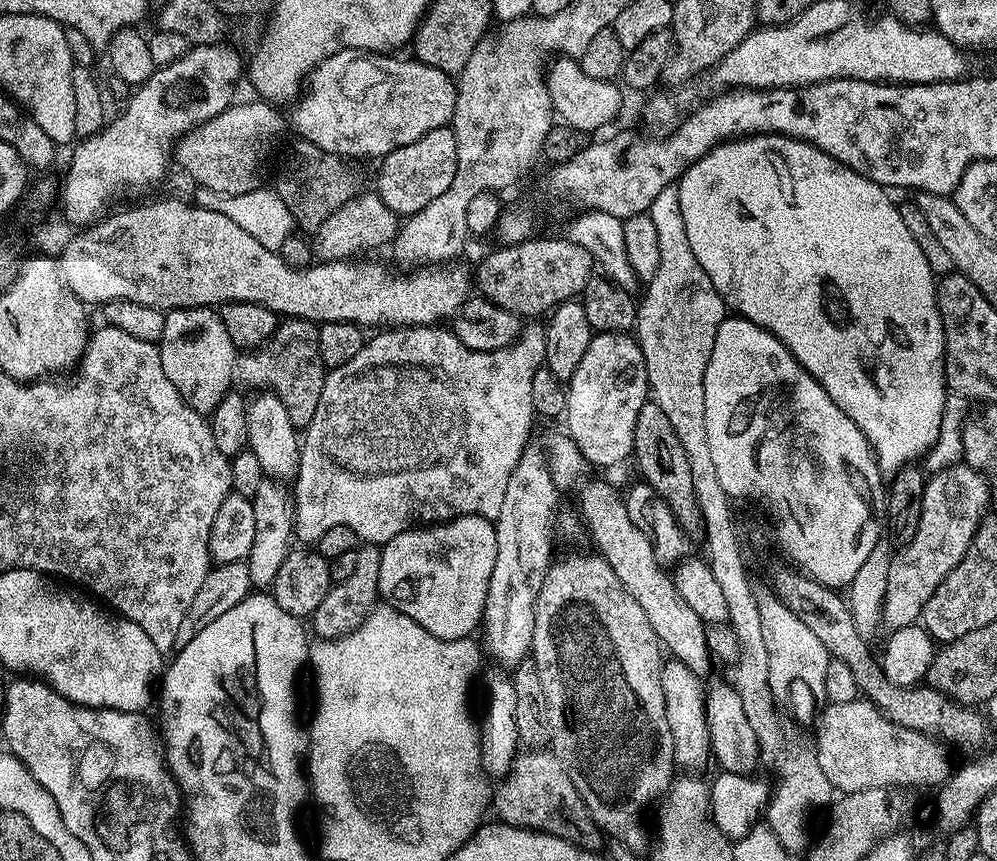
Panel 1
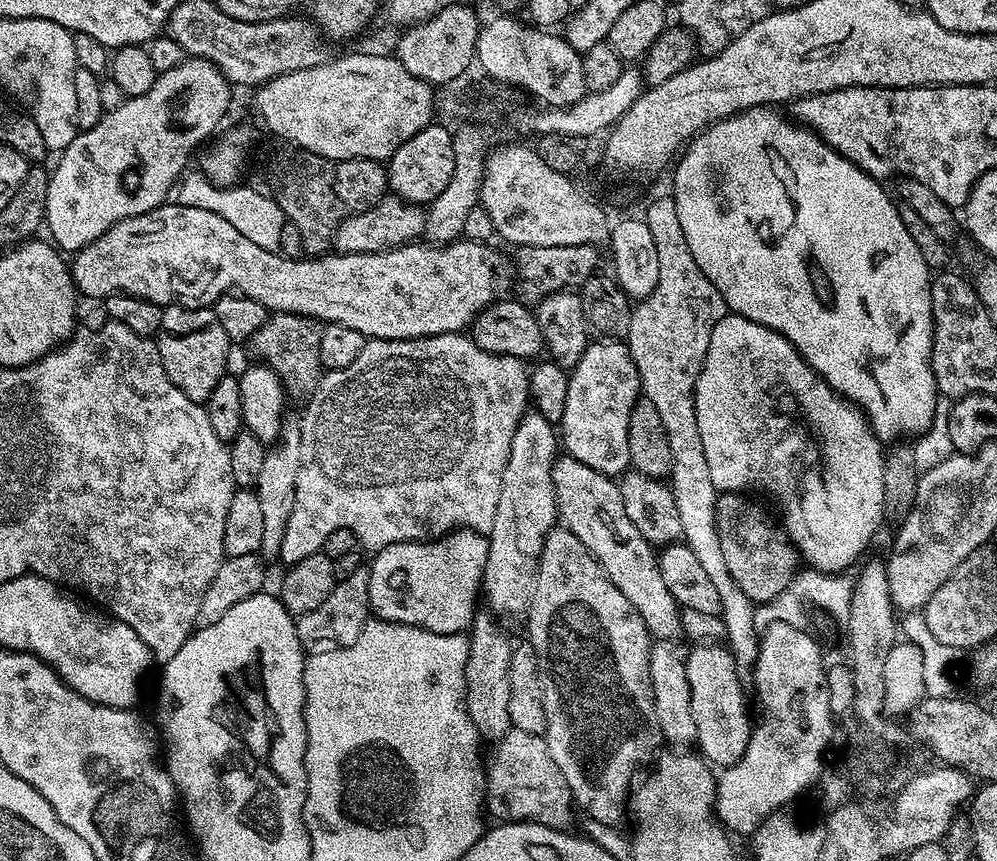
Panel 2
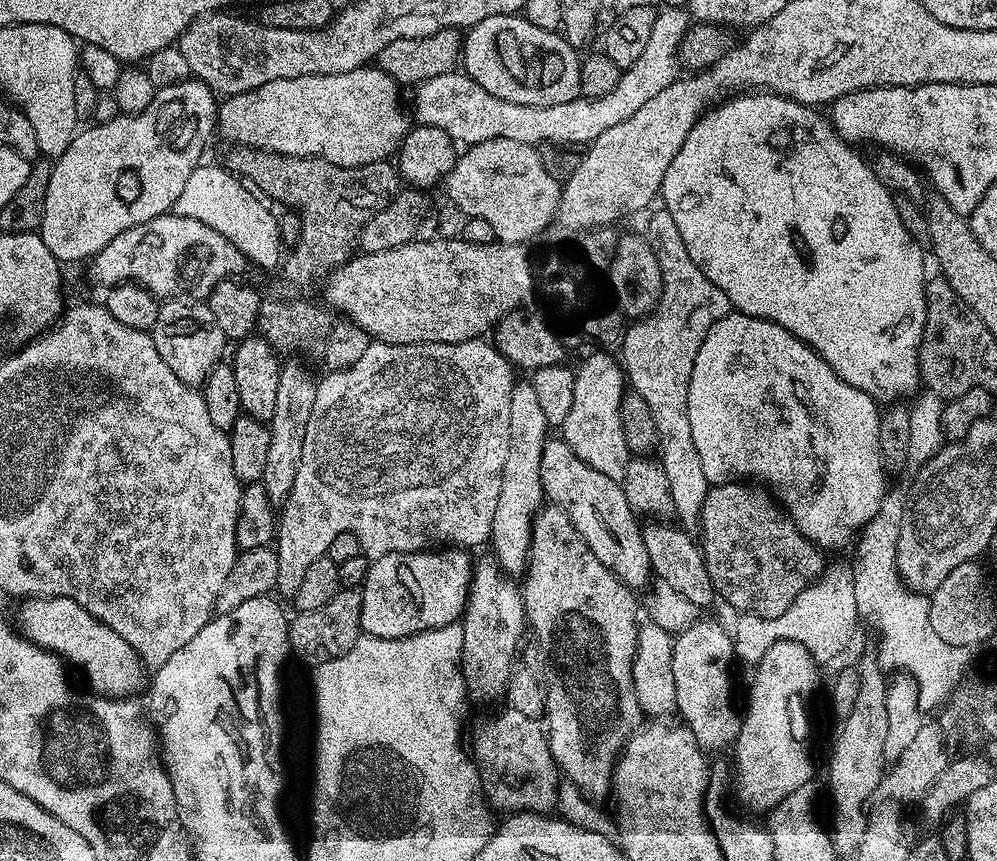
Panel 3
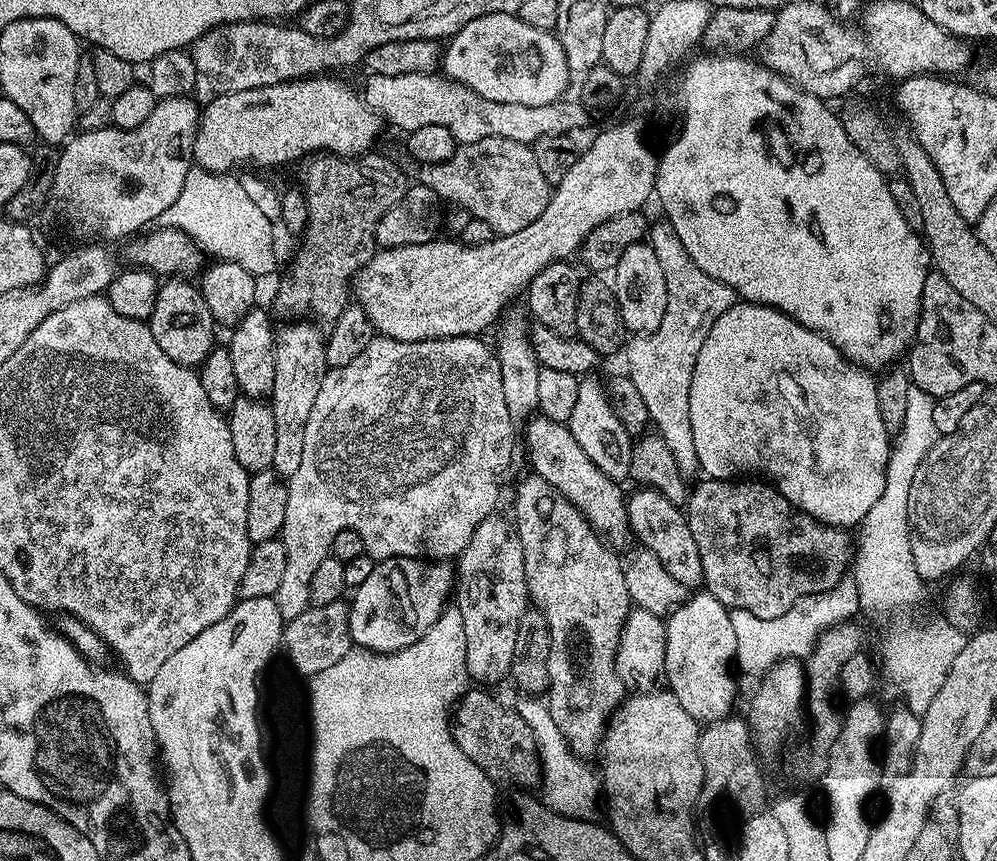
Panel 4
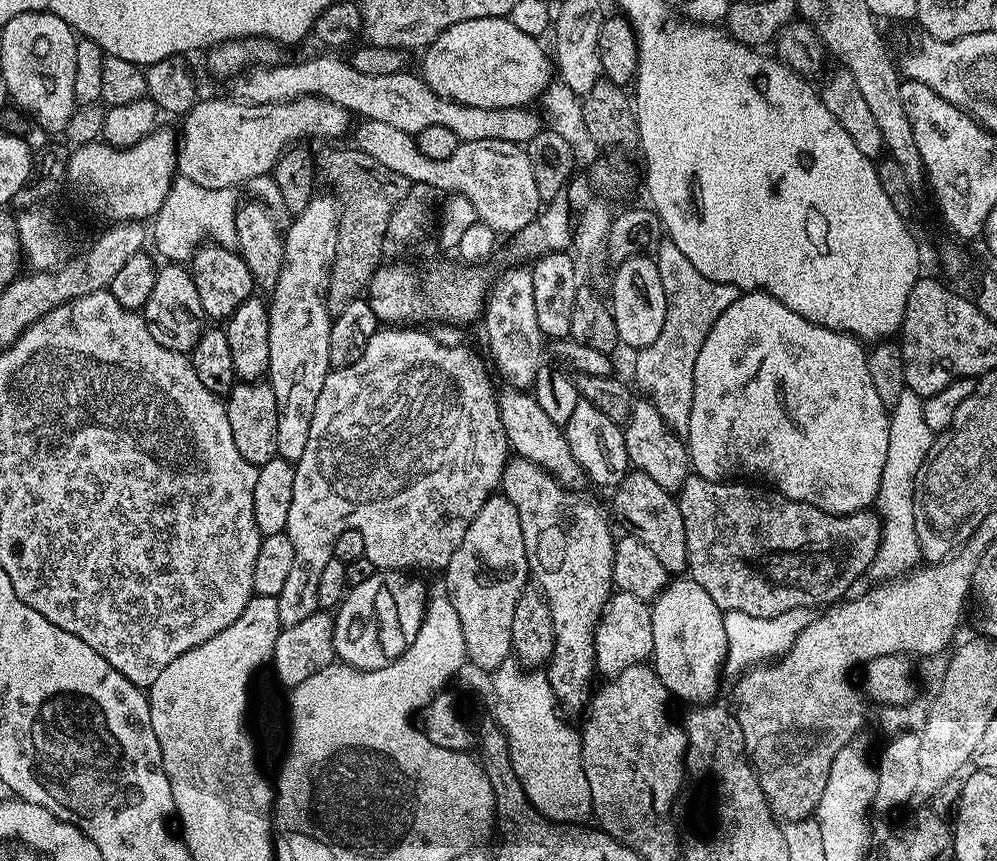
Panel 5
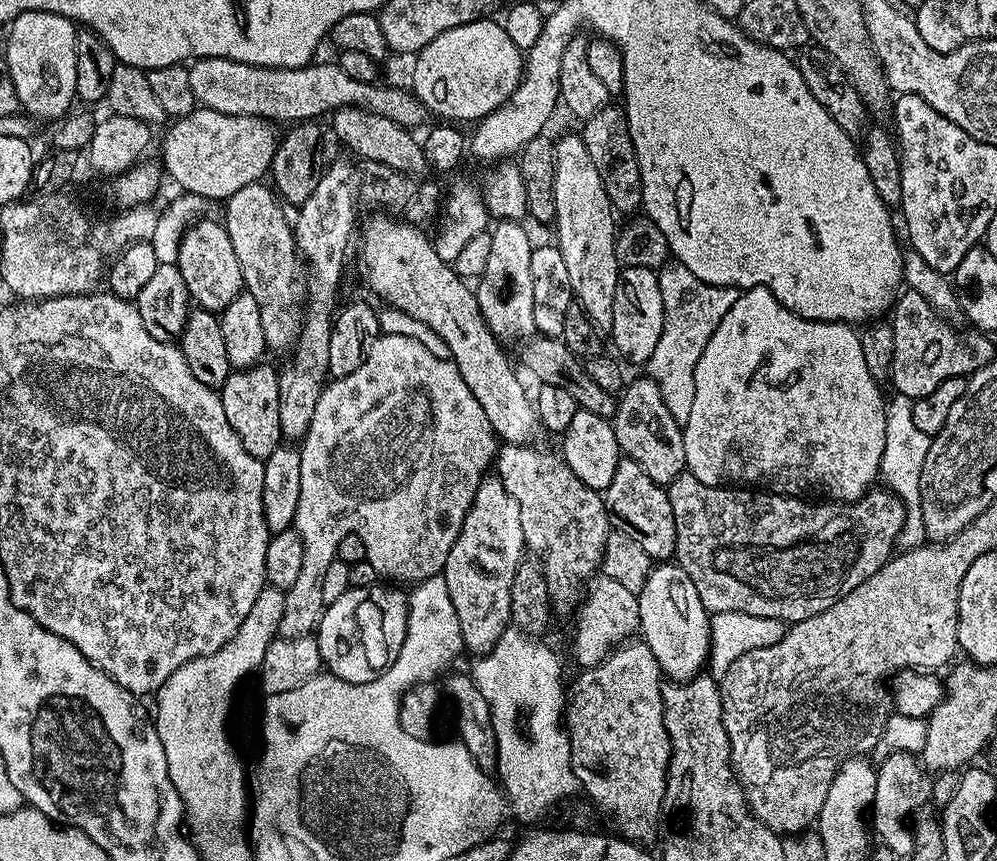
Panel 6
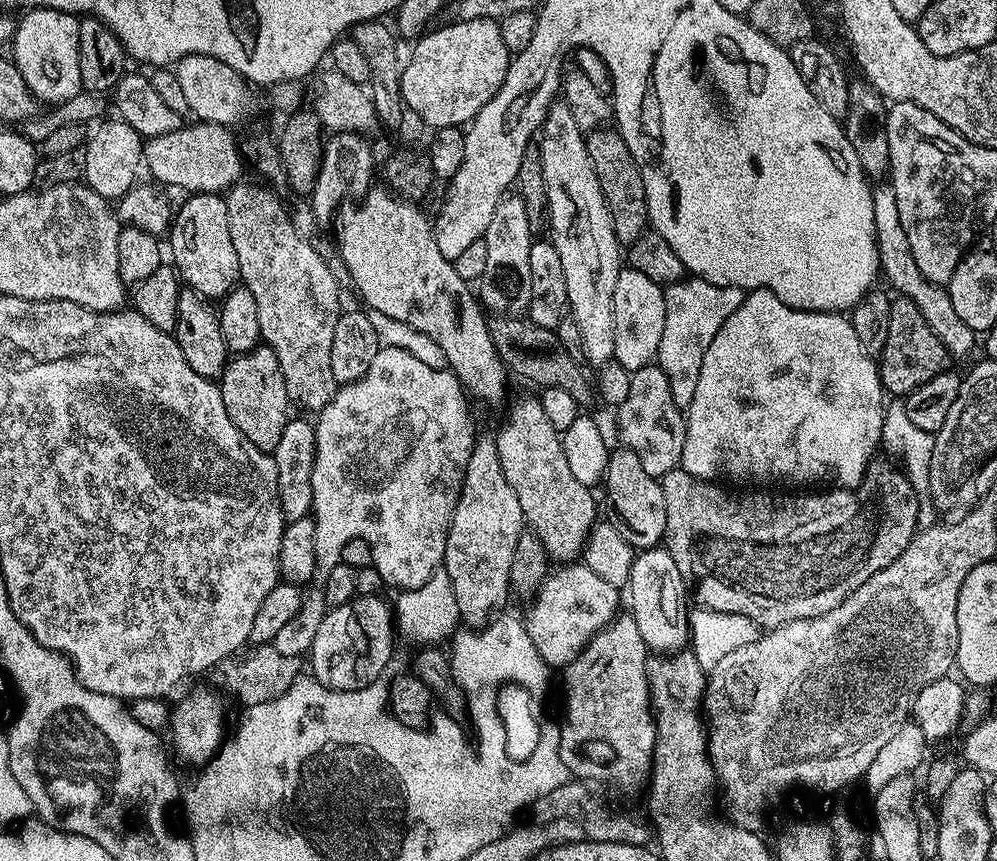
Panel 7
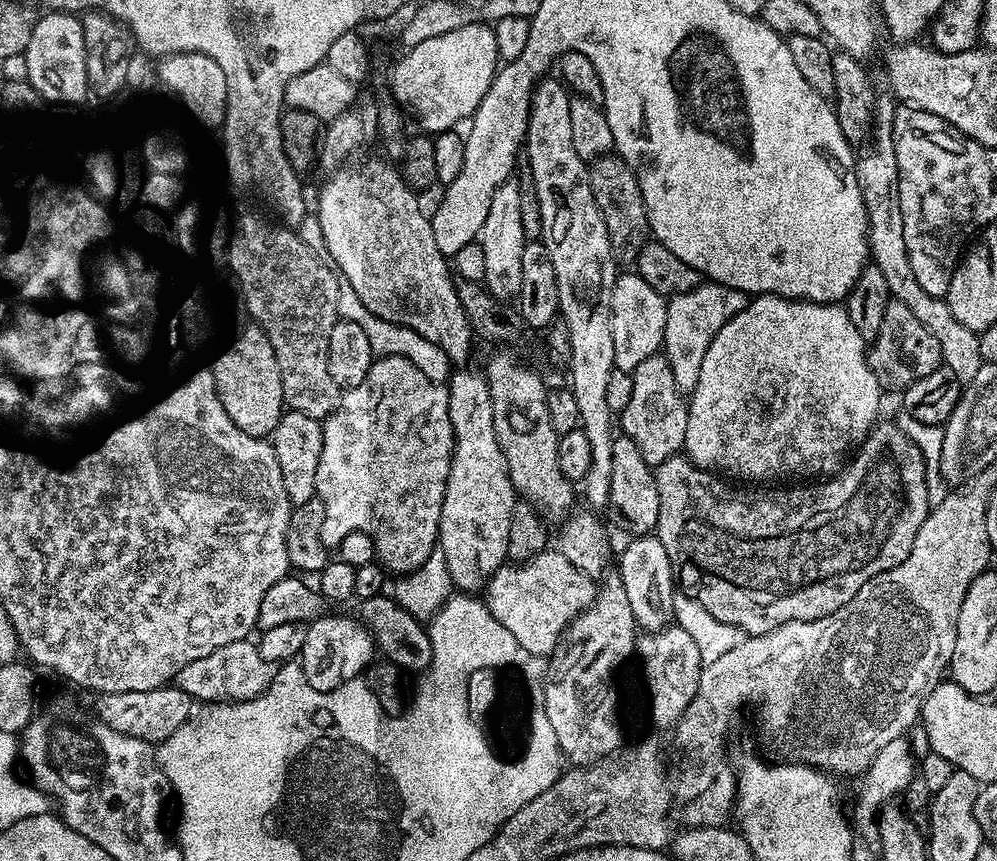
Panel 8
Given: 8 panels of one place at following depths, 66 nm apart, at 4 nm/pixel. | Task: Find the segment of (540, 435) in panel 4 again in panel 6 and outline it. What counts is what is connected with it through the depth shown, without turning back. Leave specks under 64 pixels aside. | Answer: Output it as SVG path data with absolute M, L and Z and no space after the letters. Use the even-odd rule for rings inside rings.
M380 214L384 216L372 216L368 221L363 221L362 231L358 236L358 244L360 240L360 260L364 263L364 276L368 279L368 284L373 288L374 291L377 292L378 295L384 299L383 303L390 308L397 308L398 310L402 310L406 314L410 314L410 318L418 318L418 322L426 322L426 326L430 326L430 330L434 330L434 334L438 334L438 338L442 338L442 342L446 342L446 346L448 347L448 355L453 364L458 366L458 370L462 374L462 378L466 378L466 386L470 386L470 392L474 394L474 398L478 398L478 404L482 406L482 410L486 413L486 418L490 418L490 426L493 430L496 431L497 437L504 444L531 444L537 438L536 435L541 435L542 425L540 422L540 415L536 413L536 406L533 400L533 397L528 396L528 392L524 389L524 384L522 381L516 377L516 372L512 369L512 364L508 361L508 356L504 353L505 345L501 343L501 341L496 339L495 334L490 330L490 326L484 319L482 318L482 310L478 306L478 302L476 301L475 291L471 287L468 288L465 281L457 274L455 267L450 266L449 261L443 260L442 258L438 258L438 250L436 249L435 243L431 239L428 240L423 231L421 229L414 227L414 225L405 222L403 219L400 220L391 220L391 215L388 214Z

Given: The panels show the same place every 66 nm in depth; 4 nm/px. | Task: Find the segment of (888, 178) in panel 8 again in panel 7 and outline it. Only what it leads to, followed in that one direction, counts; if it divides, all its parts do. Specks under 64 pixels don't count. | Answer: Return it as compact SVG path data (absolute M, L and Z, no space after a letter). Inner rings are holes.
M880 182L873 187L874 198L874 228L876 230L876 245L880 255L880 271L883 279L892 283L893 293L910 298L918 310L922 310L922 318L926 318L926 324L930 330L944 343L949 357L968 356L972 351L977 351L978 334L958 318L954 311L954 302L950 302L950 294L947 287L942 284L930 282L922 270L918 270L918 262L910 250L910 241L906 238L906 229L902 227L902 218L898 214L898 202L894 198L894 190L891 183Z

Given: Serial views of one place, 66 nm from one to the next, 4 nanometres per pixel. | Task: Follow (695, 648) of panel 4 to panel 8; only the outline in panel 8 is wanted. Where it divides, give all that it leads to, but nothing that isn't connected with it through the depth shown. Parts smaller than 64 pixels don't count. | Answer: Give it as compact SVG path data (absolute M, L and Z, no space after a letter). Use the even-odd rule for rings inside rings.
M654 534L637 536L627 541L629 544L620 552L620 568L618 575L622 578L622 586L626 586L626 598L630 601L630 610L634 610L634 618L641 629L658 632L661 628L673 623L674 598L678 594L678 581L672 570L672 563L666 554L666 546Z

